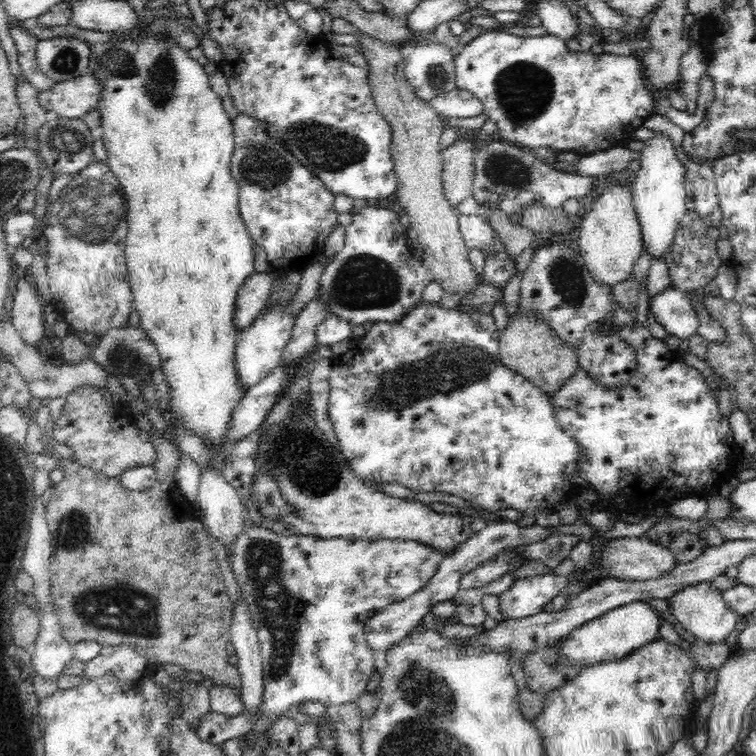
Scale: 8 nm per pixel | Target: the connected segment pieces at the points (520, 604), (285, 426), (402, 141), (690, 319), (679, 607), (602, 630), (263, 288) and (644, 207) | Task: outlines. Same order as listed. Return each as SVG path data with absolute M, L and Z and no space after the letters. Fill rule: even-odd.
M535 575L516 578L500 598L500 613L506 621L522 619L543 612L556 596L562 593L568 580L563 575Z
M312 298L295 318L290 340L284 347L279 365L283 367L283 370L287 371L287 383L280 389L278 401L270 407L266 418L260 428L258 428L259 445L252 453L256 472L260 475L274 478L288 506L302 520L314 524L316 535L322 538L351 537L366 540L415 540L421 541L422 544L433 545L435 549L442 550L442 552L448 554L454 547L460 546L475 533L472 531L465 514L438 513L421 501L394 498L370 487L369 482L359 479L354 474L343 453L340 453L326 439L324 432L316 425L312 415L312 408L309 408L311 400L309 389L311 369L308 364L316 357L313 355L319 347L315 337L317 326L328 314L327 307L323 306L323 303L319 302L318 298Z
M360 32L358 40L362 54L369 65L367 72L374 104L381 116L389 123L393 138L391 152L394 173L397 176L398 200L405 209L412 227L417 230L419 243L426 258L424 266L443 291L448 295L466 296L482 284L467 258L468 248L459 229L459 214L450 207L443 192L441 149L439 142L444 132L437 110L428 102L420 100L405 77L405 51L398 45L382 42Z
M670 286L649 300L656 322L678 340L686 340L698 330L699 320L690 296L690 291Z
M708 580L685 585L675 593L671 593L667 600L676 620L702 644L725 642L738 622L739 615L726 604L724 592L714 590Z
M644 601L633 602L606 612L603 616L576 628L568 637L568 642L561 645L561 652L573 664L592 666L621 660L646 644L654 643L660 637L660 618L657 611Z
M254 271L238 289L233 318L238 334L246 330L265 308L272 283L278 276Z
M657 133L656 136L648 138L644 142L644 148L640 151L640 170L635 172L633 204L638 215L638 221L641 224L642 246L650 253L652 260L654 258L663 258L666 260L666 254L672 252L674 233L679 225L679 220L688 210L686 206L686 172L687 168L676 156L676 148L668 136Z

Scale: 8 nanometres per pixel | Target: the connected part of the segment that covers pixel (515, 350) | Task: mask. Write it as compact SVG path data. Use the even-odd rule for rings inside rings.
M518 310L508 316L507 327L499 332L499 355L508 368L549 395L563 388L580 366L572 348L546 323L535 315L520 315Z

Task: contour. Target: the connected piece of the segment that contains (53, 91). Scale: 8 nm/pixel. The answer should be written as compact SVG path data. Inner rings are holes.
M88 71L84 76L54 83L51 89L39 92L38 104L62 119L80 119L99 104L99 98L99 79Z

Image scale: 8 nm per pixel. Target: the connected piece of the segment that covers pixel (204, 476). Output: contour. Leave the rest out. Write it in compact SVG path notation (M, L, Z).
M202 467L198 483L199 517L206 530L226 546L242 528L245 507L234 486L216 469Z

